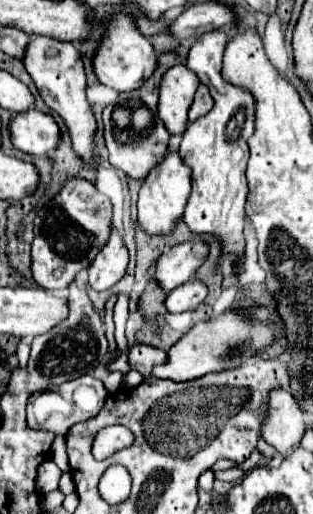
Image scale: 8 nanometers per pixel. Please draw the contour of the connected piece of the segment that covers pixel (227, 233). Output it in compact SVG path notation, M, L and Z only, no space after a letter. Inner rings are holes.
M214 30L208 34L202 34L190 48L186 66L198 76L198 80L202 84L208 86L212 98L214 98L214 108L198 118L196 122L192 122L186 130L186 134L182 136L180 142L180 158L186 166L190 166L192 170L192 194L190 194L190 204L186 206L184 212L184 222L188 226L188 230L192 234L212 234L220 240L222 244L222 262L230 262L232 264L232 272L244 272L244 204L246 204L246 194L248 194L248 184L246 184L246 162L248 162L248 138L254 132L254 98L250 98L250 94L242 88L234 88L230 84L226 84L226 80L222 80L220 74L220 66L222 66L222 56L224 56L224 46L226 46L226 36L228 30Z

